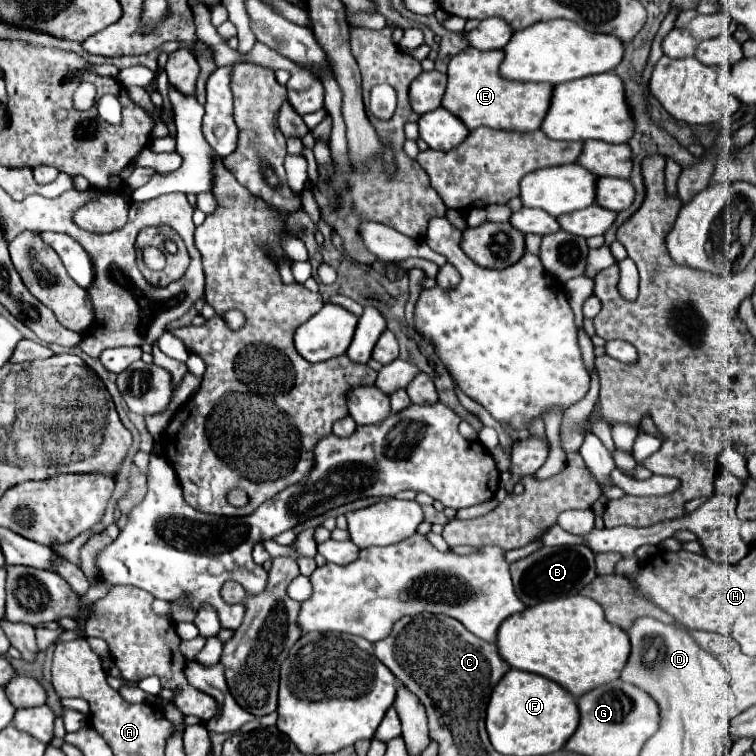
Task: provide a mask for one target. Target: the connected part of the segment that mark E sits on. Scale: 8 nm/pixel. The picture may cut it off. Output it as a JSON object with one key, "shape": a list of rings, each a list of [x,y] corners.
{"shape":[[[467,47],[465,51],[451,57],[447,69],[449,83],[441,105],[453,115],[457,115],[469,127],[469,131],[481,125],[517,133],[537,131],[547,113],[553,87],[549,83],[505,81],[499,75],[501,61],[503,51],[479,51],[473,47]]]}

